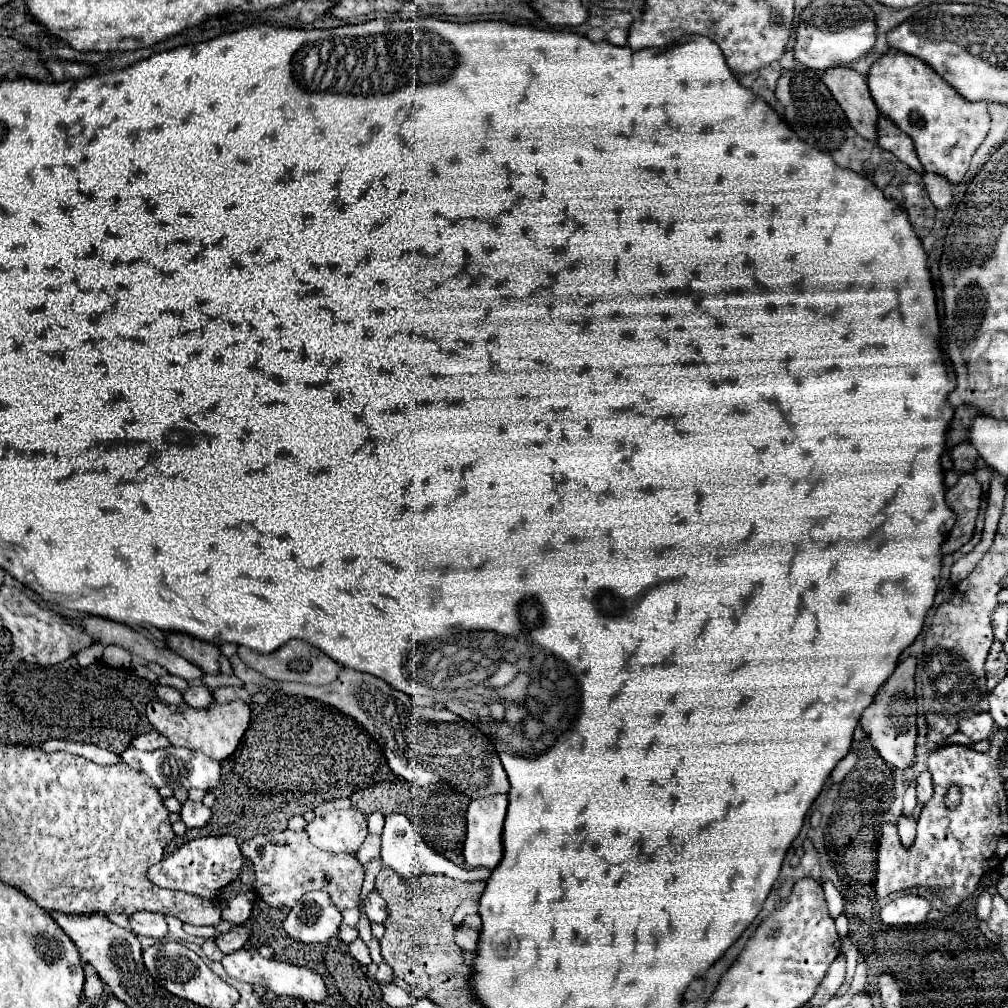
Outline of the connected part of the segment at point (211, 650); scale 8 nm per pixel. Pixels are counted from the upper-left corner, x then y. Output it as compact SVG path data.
M168 632L166 634L166 646L174 650L176 654L184 656L188 662L196 664L198 668L206 670L206 674L220 674L218 670L218 656L220 650L216 644L206 644L194 636L188 636L184 632Z

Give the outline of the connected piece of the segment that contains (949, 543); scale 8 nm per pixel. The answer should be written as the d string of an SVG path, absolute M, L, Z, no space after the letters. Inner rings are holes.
M962 474L958 484L946 492L946 502L958 516L948 540L942 544L942 554L952 554L972 538L972 532L976 528L982 488L974 480L974 474Z

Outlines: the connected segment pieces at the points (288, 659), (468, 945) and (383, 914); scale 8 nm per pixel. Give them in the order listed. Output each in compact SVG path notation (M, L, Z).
M290 640L290 642L282 644L272 654L260 654L260 652L250 650L250 648L238 648L238 656L242 658L242 662L246 662L256 672L264 674L270 680L278 680L278 682L330 684L330 682L334 682L338 678L338 672L342 670L342 666L338 662L334 662L330 656L326 656L324 652L320 652L318 648L314 648L314 646L310 646L310 644L302 642L302 640Z
M460 926L458 930L456 930L456 942L458 942L458 946L460 948L464 948L464 950L468 950L468 952L476 952L476 948L478 948L478 932L474 932L474 930L470 930L468 926Z
M374 890L368 894L368 900L366 900L366 906L364 906L370 922L376 922L376 924L384 924L386 918L388 918L388 908L386 908L386 902L384 898Z

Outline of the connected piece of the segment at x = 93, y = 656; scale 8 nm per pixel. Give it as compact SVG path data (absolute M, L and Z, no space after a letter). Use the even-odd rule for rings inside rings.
M96 642L96 644L80 650L80 652L76 654L76 660L78 660L80 666L90 666L90 664L94 664L96 660L102 658L102 650L104 650L104 646L102 646L100 642Z

